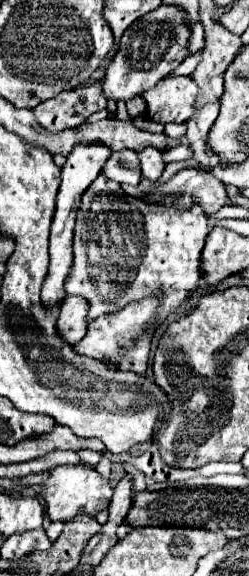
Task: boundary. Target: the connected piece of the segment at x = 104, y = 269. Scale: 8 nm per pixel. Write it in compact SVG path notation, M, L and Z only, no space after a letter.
M103 172L101 176L89 186L89 190L83 194L81 208L77 212L75 220L75 236L73 236L73 266L69 270L69 278L65 284L67 294L77 294L87 298L89 302L89 314L87 320L93 320L101 314L115 312L123 306L127 306L133 300L151 296L155 292L163 292L163 302L157 308L157 314L153 318L153 328L167 320L171 312L185 300L185 296L197 288L201 278L201 250L205 246L205 236L209 234L209 220L199 204L193 204L189 210L179 210L177 206L167 204L151 204L143 198L125 194L117 182L109 180Z

